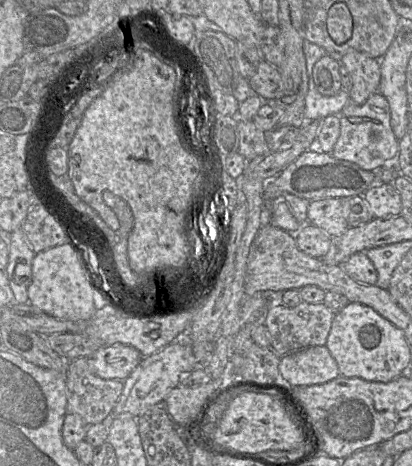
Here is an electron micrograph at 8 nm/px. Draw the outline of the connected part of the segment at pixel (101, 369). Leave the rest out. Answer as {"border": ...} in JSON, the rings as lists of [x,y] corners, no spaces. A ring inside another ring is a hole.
{"border":[[[124,344],[103,346],[90,357],[96,375],[106,380],[125,380],[143,358],[137,349]]]}

